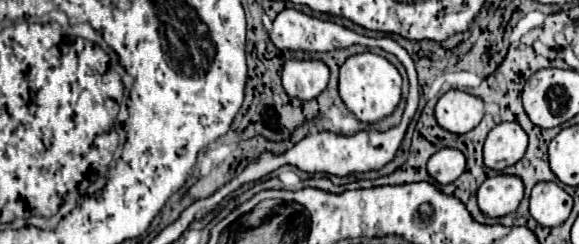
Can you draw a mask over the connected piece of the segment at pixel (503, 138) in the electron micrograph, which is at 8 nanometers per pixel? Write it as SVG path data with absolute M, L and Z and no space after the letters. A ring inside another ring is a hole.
M502 122L490 130L484 142L484 164L496 172L514 166L524 156L526 146L526 132L514 122Z

